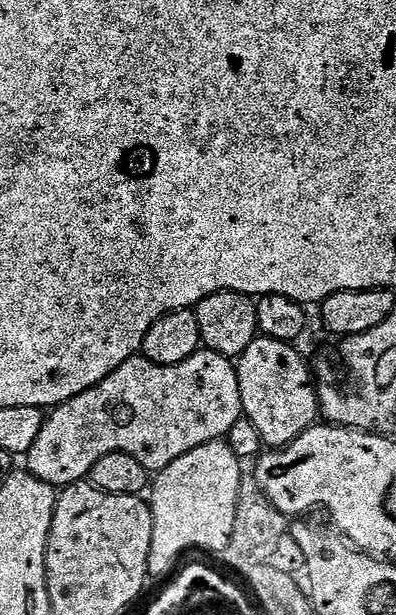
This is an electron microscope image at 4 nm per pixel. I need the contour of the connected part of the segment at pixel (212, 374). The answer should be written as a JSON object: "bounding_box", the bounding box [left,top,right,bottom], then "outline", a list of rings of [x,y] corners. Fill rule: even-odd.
{"bounding_box":[27,348,242,488],"outline":[[[204,348],[198,350],[197,353],[191,355],[187,360],[183,360],[174,366],[160,366],[154,362],[149,362],[144,356],[134,356],[129,358],[119,368],[115,368],[115,372],[111,372],[111,376],[107,376],[99,384],[95,384],[95,388],[87,388],[87,392],[67,400],[62,406],[52,407],[46,413],[43,429],[40,430],[35,444],[31,444],[29,449],[27,455],[29,466],[27,466],[27,470],[28,473],[35,475],[36,478],[49,482],[54,488],[64,488],[73,486],[77,482],[86,481],[89,473],[95,468],[95,464],[99,464],[99,460],[103,460],[103,456],[107,456],[111,452],[123,452],[124,454],[135,456],[135,460],[139,460],[139,464],[143,464],[146,470],[160,472],[166,470],[175,460],[179,460],[179,456],[187,456],[187,452],[191,452],[208,442],[224,439],[231,432],[231,424],[235,424],[235,420],[239,420],[242,416],[237,368],[230,359],[224,358],[221,354],[216,354],[213,350]]]}

